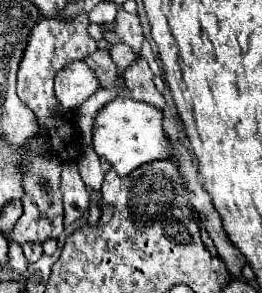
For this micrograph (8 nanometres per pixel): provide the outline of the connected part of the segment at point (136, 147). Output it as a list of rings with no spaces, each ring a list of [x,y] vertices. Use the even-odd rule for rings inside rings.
[[[116,98],[104,106],[94,122],[94,150],[100,158],[108,160],[118,176],[126,176],[142,164],[154,160],[168,160],[174,156],[168,132],[164,130],[164,112],[146,102],[132,98]]]

